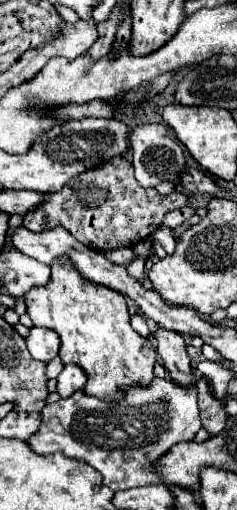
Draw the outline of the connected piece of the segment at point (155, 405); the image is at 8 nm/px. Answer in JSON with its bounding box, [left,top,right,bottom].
[28,379,200,491]

